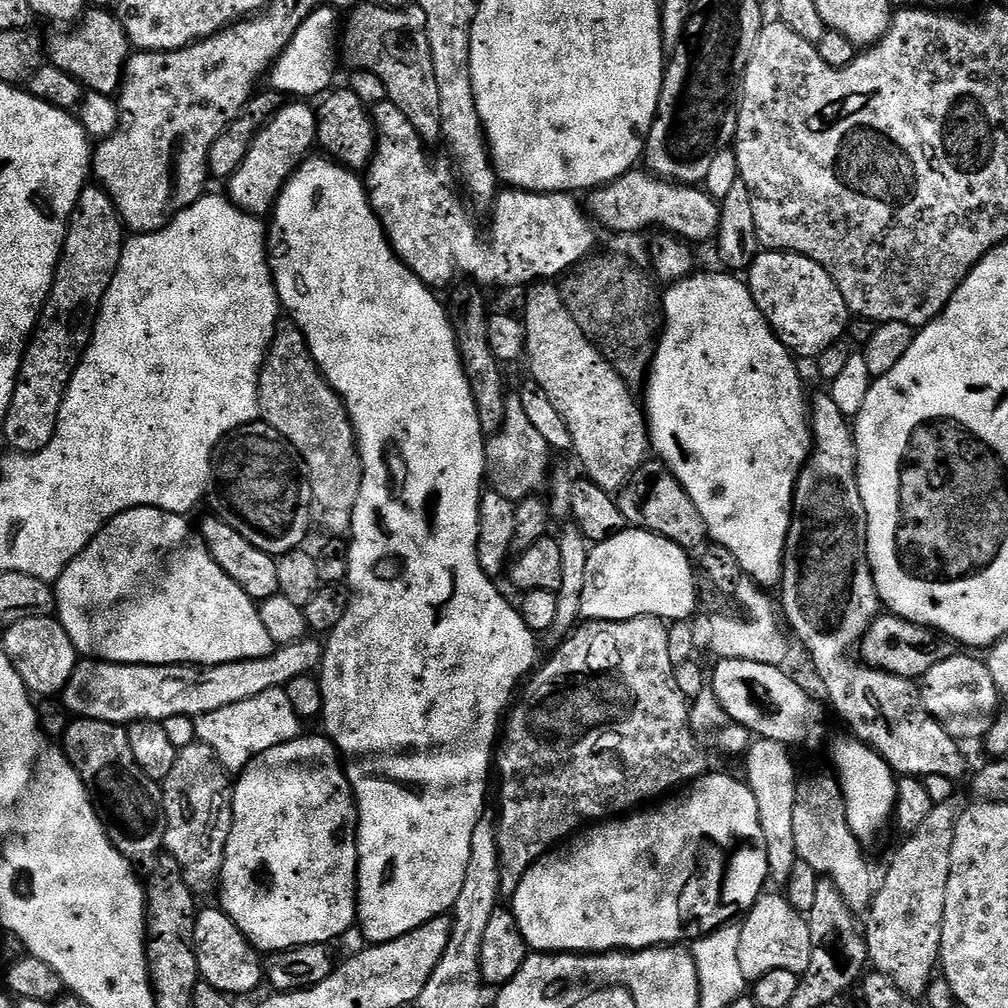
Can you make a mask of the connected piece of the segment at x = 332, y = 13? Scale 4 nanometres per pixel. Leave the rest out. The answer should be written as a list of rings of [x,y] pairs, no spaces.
[[[315,8],[306,18],[306,22],[302,22],[298,30],[295,31],[294,38],[287,44],[286,50],[282,52],[269,71],[268,83],[273,91],[281,92],[285,96],[308,100],[312,97],[319,97],[327,93],[336,74],[337,66],[340,66],[340,33],[341,33],[342,16],[337,9],[334,8]]]

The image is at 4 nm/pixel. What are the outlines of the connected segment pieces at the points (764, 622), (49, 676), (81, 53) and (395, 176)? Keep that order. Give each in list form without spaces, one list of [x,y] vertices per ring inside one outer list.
[[[745,579],[745,580],[744,580],[744,581],[743,581],[743,583],[741,583],[741,585],[740,585],[740,587],[739,587],[739,589],[738,589],[738,604],[741,604],[741,606],[742,606],[742,607],[744,607],[744,608],[745,608],[745,610],[746,610],[746,611],[748,611],[748,617],[746,617],[746,618],[745,618],[745,620],[731,620],[731,618],[730,618],[730,617],[731,617],[731,615],[728,615],[728,614],[720,614],[720,615],[717,615],[717,616],[716,616],[716,617],[715,617],[715,619],[716,619],[716,621],[714,621],[714,622],[713,622],[713,624],[712,624],[712,648],[713,648],[713,650],[714,650],[714,651],[716,651],[716,652],[717,652],[717,653],[716,653],[716,654],[715,654],[715,655],[716,655],[716,656],[717,656],[717,657],[719,657],[719,659],[721,659],[721,660],[745,660],[745,661],[746,661],[746,662],[762,662],[762,663],[763,663],[763,664],[774,664],[774,665],[777,665],[777,666],[780,666],[780,665],[783,665],[783,664],[784,664],[784,663],[785,663],[785,662],[784,662],[784,661],[783,661],[783,660],[784,660],[784,659],[786,659],[786,658],[787,658],[787,656],[788,656],[788,640],[789,640],[789,637],[788,637],[788,636],[787,636],[787,635],[786,635],[786,632],[785,632],[785,629],[784,629],[784,628],[783,628],[783,627],[782,627],[782,624],[781,624],[781,621],[780,621],[780,620],[779,620],[779,619],[778,619],[778,616],[777,616],[777,620],[778,620],[778,621],[776,621],[776,616],[775,616],[775,614],[774,614],[774,613],[772,613],[772,604],[773,604],[773,608],[774,608],[774,600],[773,600],[773,597],[772,597],[772,600],[771,600],[771,598],[770,598],[770,597],[768,597],[768,596],[771,596],[771,595],[769,595],[769,593],[768,593],[768,592],[767,592],[767,591],[765,591],[765,589],[763,589],[763,588],[761,588],[761,587],[760,587],[760,585],[758,585],[758,584],[755,584],[755,582],[753,582],[753,580],[749,580],[749,579]]]
[[[52,616],[22,618],[22,622],[14,622],[14,626],[2,633],[2,646],[29,693],[40,698],[63,693],[78,663],[78,653],[74,642],[70,642],[70,634],[66,634],[59,619]]]
[[[89,7],[84,15],[80,17],[78,23],[71,30],[64,30],[61,36],[56,36],[46,44],[47,63],[58,66],[58,70],[66,70],[75,80],[80,81],[89,92],[106,94],[115,97],[120,91],[120,83],[124,81],[124,68],[128,64],[130,55],[130,45],[128,35],[122,26],[122,22],[111,11],[104,8]]]
[[[387,99],[375,105],[370,115],[372,123],[376,126],[376,155],[366,169],[368,200],[388,236],[388,242],[396,257],[426,287],[441,290],[440,288],[446,287],[451,280],[474,278],[475,283],[485,289],[523,289],[537,282],[548,282],[553,278],[563,277],[595,249],[592,247],[596,244],[597,229],[593,221],[582,207],[581,201],[579,204],[575,195],[566,192],[501,191],[490,209],[492,225],[488,228],[488,240],[483,240],[471,214],[468,213],[469,205],[464,205],[460,201],[461,193],[452,189],[453,173],[432,164],[431,158],[428,157],[429,149],[418,130],[410,126],[410,118],[406,118],[406,114],[402,114],[402,110],[398,110],[398,106],[394,106]]]

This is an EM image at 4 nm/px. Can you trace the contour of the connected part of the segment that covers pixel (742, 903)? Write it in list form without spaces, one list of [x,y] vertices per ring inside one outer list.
[[[711,774],[699,777],[688,790],[685,796],[680,796],[677,800],[665,799],[660,802],[665,804],[657,803],[652,806],[657,808],[636,810],[623,818],[609,818],[585,827],[579,834],[573,835],[567,842],[561,843],[555,850],[532,864],[530,870],[526,870],[518,890],[510,898],[510,910],[516,916],[518,926],[522,930],[522,938],[528,943],[529,949],[540,954],[599,954],[617,950],[672,946],[683,941],[680,940],[683,936],[691,934],[692,924],[688,920],[693,920],[696,924],[715,925],[716,908],[724,919],[721,921],[724,922],[735,921],[732,919],[736,915],[739,917],[750,911],[770,880],[768,863],[762,858],[762,848],[757,843],[762,841],[762,822],[758,822],[758,802],[754,802],[754,794],[743,779],[735,780],[732,776],[711,776]]]

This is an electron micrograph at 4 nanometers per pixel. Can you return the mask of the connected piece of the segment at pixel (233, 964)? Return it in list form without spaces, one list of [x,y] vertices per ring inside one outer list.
[[[201,907],[196,914],[194,946],[198,958],[198,970],[203,983],[214,986],[214,990],[226,993],[230,998],[244,996],[259,986],[265,979],[266,968],[261,953],[244,937],[244,932],[231,920],[223,907]]]

